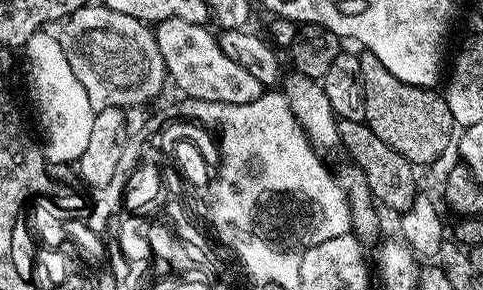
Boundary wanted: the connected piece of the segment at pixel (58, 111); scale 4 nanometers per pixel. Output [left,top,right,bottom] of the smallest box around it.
[25,30,95,165]

